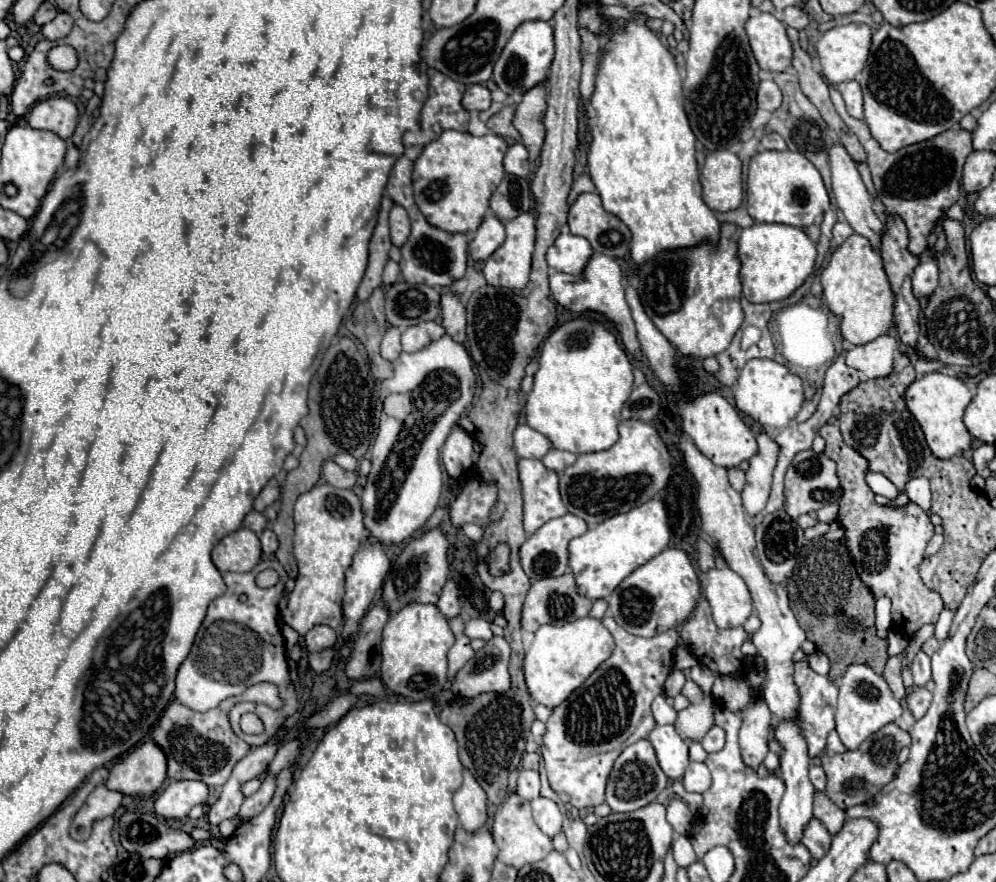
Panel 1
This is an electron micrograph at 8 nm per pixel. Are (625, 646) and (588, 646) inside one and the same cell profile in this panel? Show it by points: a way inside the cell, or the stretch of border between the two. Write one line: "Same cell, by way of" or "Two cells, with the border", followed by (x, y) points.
Two cells, with the border (552, 710), (566, 701), (612, 654), (615, 641), (601, 620)

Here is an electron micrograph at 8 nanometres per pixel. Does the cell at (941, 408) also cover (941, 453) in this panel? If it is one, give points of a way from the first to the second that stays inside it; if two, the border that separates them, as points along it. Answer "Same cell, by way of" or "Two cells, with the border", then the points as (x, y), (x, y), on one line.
Same cell, by way of (944, 431)

